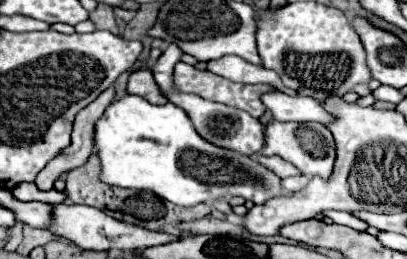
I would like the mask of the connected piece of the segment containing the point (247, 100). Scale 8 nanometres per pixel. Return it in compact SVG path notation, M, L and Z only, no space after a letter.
M179 61L175 65L173 87L183 93L197 93L209 101L239 107L253 117L263 115L261 95L275 91L273 85L235 83L235 81L229 81L221 75L207 71L207 69L197 69L197 67L183 63L183 61Z

